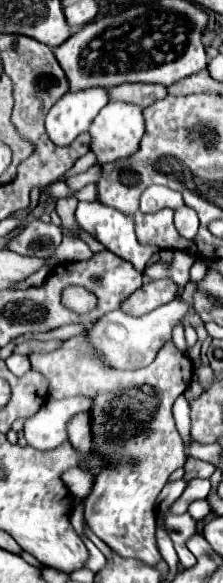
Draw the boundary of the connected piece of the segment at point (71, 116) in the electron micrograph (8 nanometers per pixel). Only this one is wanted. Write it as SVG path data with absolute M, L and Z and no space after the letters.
M106 88L68 92L46 114L46 134L56 146L68 146L88 130L96 114L108 104Z

